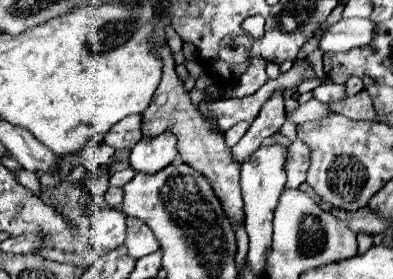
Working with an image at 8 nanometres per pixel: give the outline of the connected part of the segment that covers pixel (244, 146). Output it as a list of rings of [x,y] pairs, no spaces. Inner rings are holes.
[[[275,92],[271,100],[267,100],[259,112],[259,116],[251,122],[245,136],[239,140],[237,146],[231,148],[233,158],[243,164],[247,158],[261,146],[261,142],[269,136],[273,136],[285,122],[285,108],[283,108],[283,96],[281,92]]]

